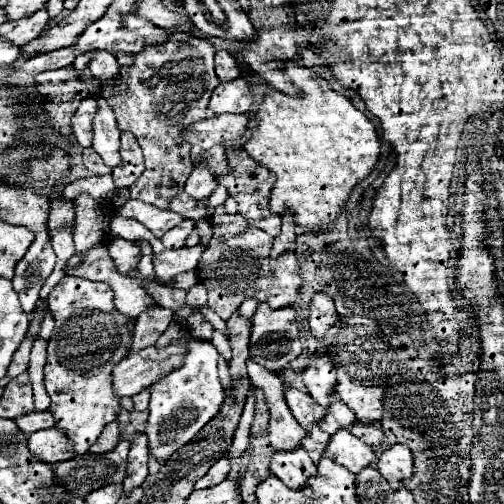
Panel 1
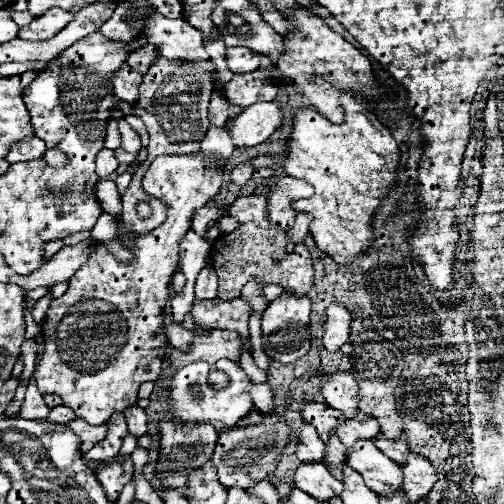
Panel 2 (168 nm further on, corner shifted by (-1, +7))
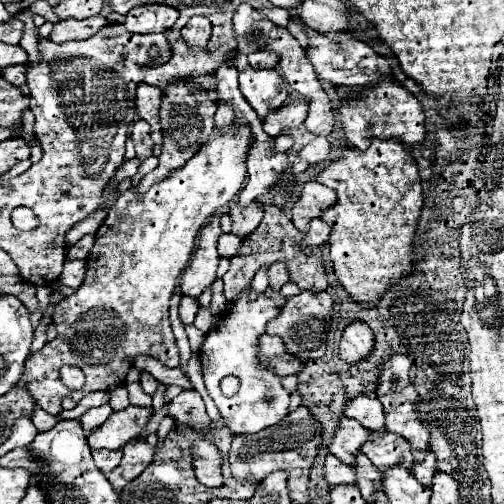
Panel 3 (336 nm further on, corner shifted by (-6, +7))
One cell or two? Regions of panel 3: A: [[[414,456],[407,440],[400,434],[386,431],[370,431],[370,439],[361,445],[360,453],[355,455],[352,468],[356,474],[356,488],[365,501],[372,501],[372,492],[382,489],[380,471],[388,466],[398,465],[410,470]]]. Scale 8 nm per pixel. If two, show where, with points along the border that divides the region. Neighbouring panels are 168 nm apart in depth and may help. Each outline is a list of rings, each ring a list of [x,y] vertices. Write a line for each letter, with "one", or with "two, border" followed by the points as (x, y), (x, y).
A: two, border (360, 453), (362, 452), (380, 470)

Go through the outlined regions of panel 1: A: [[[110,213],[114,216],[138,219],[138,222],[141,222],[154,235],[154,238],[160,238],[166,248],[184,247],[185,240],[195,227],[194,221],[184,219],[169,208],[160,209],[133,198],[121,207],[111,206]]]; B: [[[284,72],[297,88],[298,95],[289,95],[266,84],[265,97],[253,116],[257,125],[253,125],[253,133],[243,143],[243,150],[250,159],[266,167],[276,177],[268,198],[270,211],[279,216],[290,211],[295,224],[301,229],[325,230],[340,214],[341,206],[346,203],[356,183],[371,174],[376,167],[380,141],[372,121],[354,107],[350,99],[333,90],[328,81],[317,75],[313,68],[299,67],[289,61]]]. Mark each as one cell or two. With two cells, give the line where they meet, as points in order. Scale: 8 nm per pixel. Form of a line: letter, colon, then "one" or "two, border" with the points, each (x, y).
A: two, border (184, 221), (170, 228), (160, 238)
B: one

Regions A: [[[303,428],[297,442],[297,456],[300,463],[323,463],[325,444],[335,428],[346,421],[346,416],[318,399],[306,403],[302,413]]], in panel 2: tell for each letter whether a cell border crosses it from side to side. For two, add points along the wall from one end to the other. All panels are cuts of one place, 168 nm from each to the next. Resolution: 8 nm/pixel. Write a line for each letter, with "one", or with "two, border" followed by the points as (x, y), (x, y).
A: two, border (304, 422), (309, 423), (314, 428), (319, 439), (324, 444)

